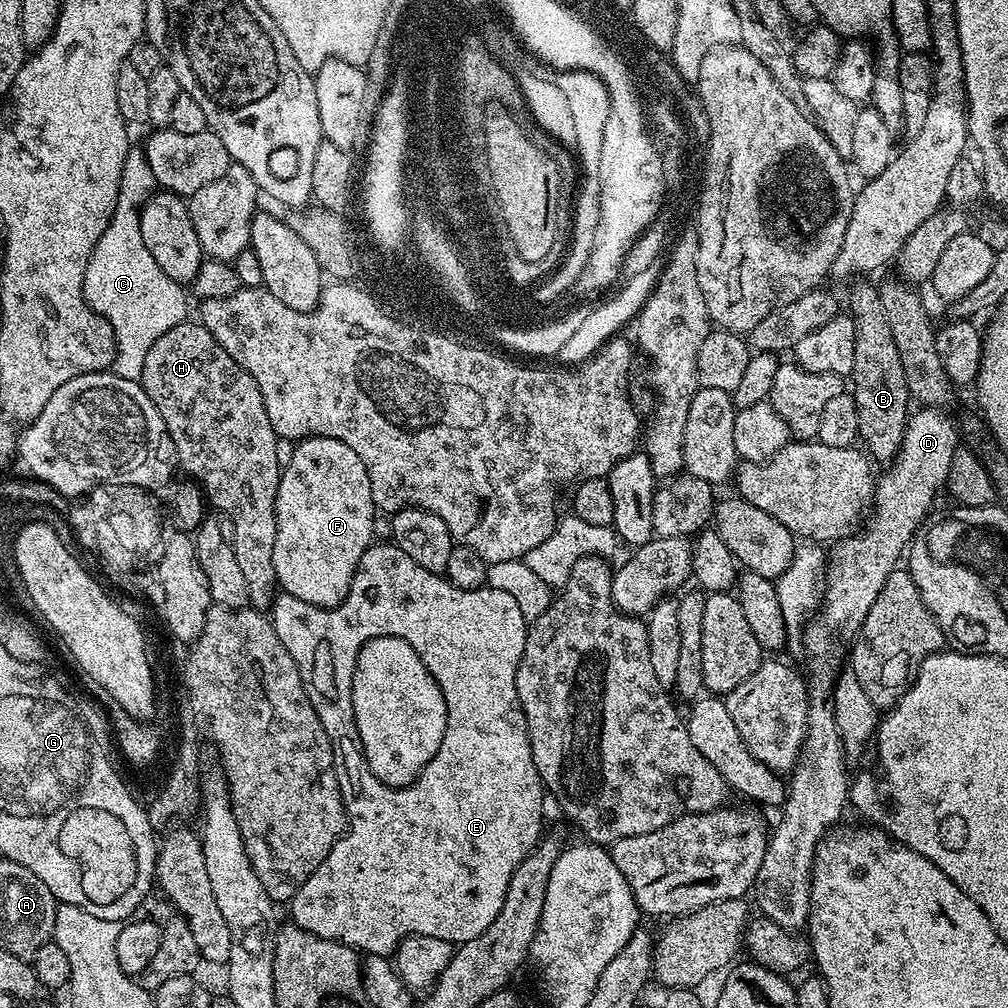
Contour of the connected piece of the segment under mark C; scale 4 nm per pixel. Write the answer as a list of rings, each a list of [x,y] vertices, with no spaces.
[[[129,147],[122,166],[116,209],[90,254],[84,275],[84,300],[93,312],[107,320],[116,339],[114,372],[124,379],[137,381],[142,374],[142,366],[146,366],[150,346],[154,346],[166,330],[189,319],[189,293],[181,284],[162,274],[162,266],[154,262],[154,254],[150,254],[146,242],[142,242],[140,209],[157,188],[143,147]]]

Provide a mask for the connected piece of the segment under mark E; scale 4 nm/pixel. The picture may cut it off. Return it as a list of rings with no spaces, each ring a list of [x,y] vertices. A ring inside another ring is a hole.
[[[376,542],[366,550],[366,554],[362,554],[350,590],[337,608],[319,608],[310,602],[302,602],[302,598],[294,598],[289,592],[281,591],[272,601],[270,619],[278,638],[282,638],[282,646],[286,646],[286,650],[290,650],[290,658],[294,658],[294,662],[298,666],[306,694],[310,698],[326,734],[332,739],[334,767],[340,783],[340,793],[344,799],[346,813],[344,835],[332,847],[330,854],[326,854],[326,858],[320,863],[318,870],[314,870],[314,874],[310,874],[310,878],[298,890],[298,894],[292,897],[290,901],[291,919],[299,928],[318,938],[337,940],[339,944],[348,944],[361,953],[385,958],[391,957],[397,946],[407,936],[442,938],[454,946],[470,942],[470,938],[478,938],[478,934],[485,932],[490,926],[490,922],[494,922],[494,918],[498,918],[514,870],[536,849],[536,845],[540,843],[542,833],[545,831],[543,828],[546,789],[544,780],[538,774],[538,766],[534,766],[534,754],[530,746],[526,714],[522,710],[522,702],[518,698],[518,686],[516,685],[516,667],[522,662],[522,650],[526,650],[530,623],[522,614],[522,610],[518,610],[518,602],[514,602],[514,598],[510,598],[510,594],[506,594],[506,590],[494,590],[487,586],[474,590],[462,590],[451,584],[441,573],[431,572],[418,566],[418,562],[414,562],[414,558],[410,558],[410,554],[406,554],[395,544]],[[379,636],[404,639],[414,648],[418,658],[425,664],[426,670],[441,688],[448,711],[445,736],[442,738],[442,744],[438,747],[438,752],[434,754],[433,760],[422,769],[420,776],[407,788],[391,788],[384,785],[371,773],[367,766],[367,758],[361,748],[358,726],[355,725],[351,690],[356,659],[359,658],[360,648],[368,640],[376,639]]]

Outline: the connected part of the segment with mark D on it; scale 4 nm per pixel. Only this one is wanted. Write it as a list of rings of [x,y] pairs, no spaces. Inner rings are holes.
[[[927,406],[919,410],[921,412],[913,411],[908,417],[896,459],[875,481],[874,499],[866,523],[855,534],[831,545],[822,603],[802,632],[809,656],[806,676],[808,733],[804,735],[799,760],[790,773],[790,787],[779,813],[780,825],[771,829],[766,858],[762,858],[754,885],[754,897],[764,911],[761,913],[789,930],[803,929],[808,923],[816,851],[830,829],[841,823],[840,815],[850,804],[850,763],[844,755],[843,739],[838,734],[832,705],[834,685],[842,668],[840,663],[846,660],[846,645],[860,633],[866,614],[870,614],[870,606],[874,606],[874,598],[878,598],[878,590],[882,590],[886,578],[897,571],[899,564],[896,563],[899,560],[901,563],[913,536],[921,531],[924,515],[931,510],[936,491],[947,485],[950,458],[954,458],[962,444],[957,421],[944,413],[947,411]]]

